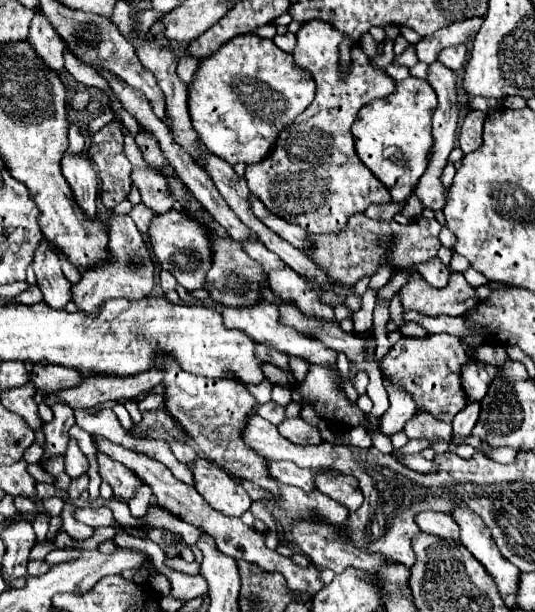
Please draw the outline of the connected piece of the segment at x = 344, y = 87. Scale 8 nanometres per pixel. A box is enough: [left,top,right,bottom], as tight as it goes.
[246,21,394,233]

